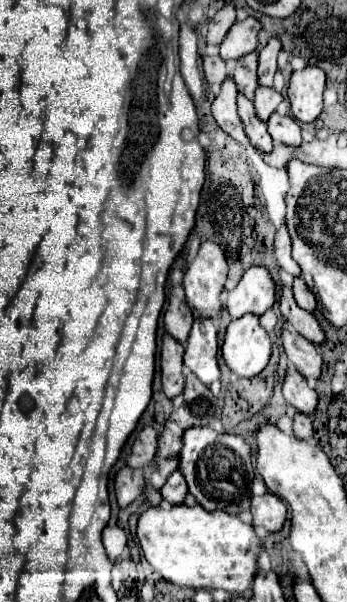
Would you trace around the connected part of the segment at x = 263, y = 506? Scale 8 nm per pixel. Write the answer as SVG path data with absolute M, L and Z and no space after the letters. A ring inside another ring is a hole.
M273 493L251 499L251 515L255 527L265 527L269 533L283 529L287 521L287 505Z

